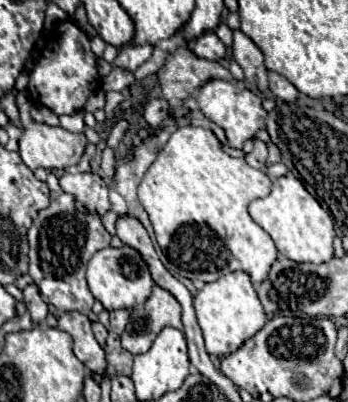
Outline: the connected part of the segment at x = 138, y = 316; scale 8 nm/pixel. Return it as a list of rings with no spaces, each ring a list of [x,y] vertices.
[[[155,285],[145,305],[135,307],[131,311],[127,329],[121,335],[121,345],[133,355],[147,353],[163,327],[175,327],[183,331],[181,309],[179,309],[179,301],[175,301],[171,293]]]

